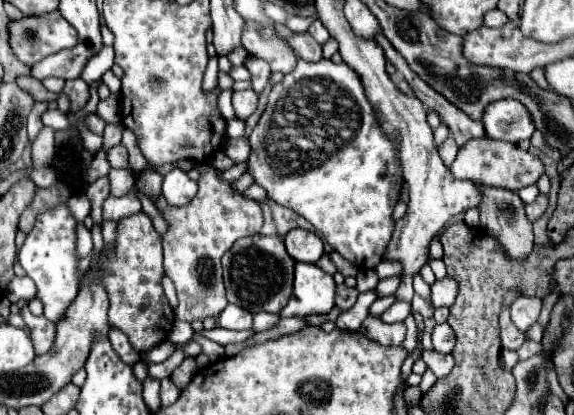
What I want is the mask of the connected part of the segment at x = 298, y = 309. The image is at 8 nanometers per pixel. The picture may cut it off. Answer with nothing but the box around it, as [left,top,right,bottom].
[280,262,336,318]

